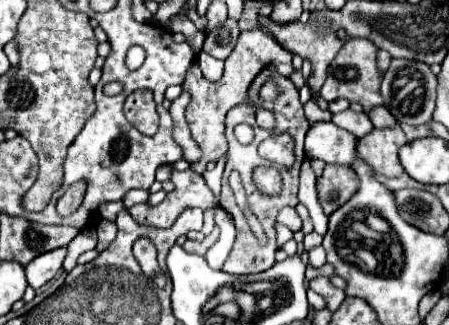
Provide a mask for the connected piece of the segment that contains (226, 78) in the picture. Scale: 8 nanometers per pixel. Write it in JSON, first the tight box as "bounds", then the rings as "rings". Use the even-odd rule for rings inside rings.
{"bounds":[183,29,293,175],"rings":[[[255,29],[255,31],[243,31],[239,35],[239,41],[237,41],[231,57],[227,57],[227,61],[225,61],[225,73],[219,81],[209,83],[201,75],[199,65],[191,63],[191,67],[187,69],[187,75],[185,75],[183,89],[191,95],[191,101],[189,101],[187,111],[185,111],[187,123],[189,123],[189,129],[191,129],[191,137],[201,147],[201,159],[191,163],[191,169],[195,173],[201,175],[209,161],[217,161],[223,153],[227,153],[227,139],[225,136],[227,111],[235,105],[241,105],[241,103],[249,101],[249,87],[251,87],[253,79],[265,67],[275,67],[279,75],[289,77],[293,73],[292,57],[293,55],[289,51],[281,49],[281,45],[277,45],[277,41],[273,41],[273,37],[269,37],[261,29]]]}

